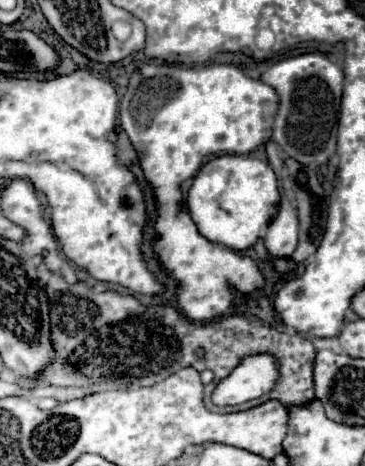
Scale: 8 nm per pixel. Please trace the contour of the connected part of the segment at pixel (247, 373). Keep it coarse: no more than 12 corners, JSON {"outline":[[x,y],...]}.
{"outline":[[245,357],[218,383],[212,401],[240,405],[268,393],[278,361]]}

